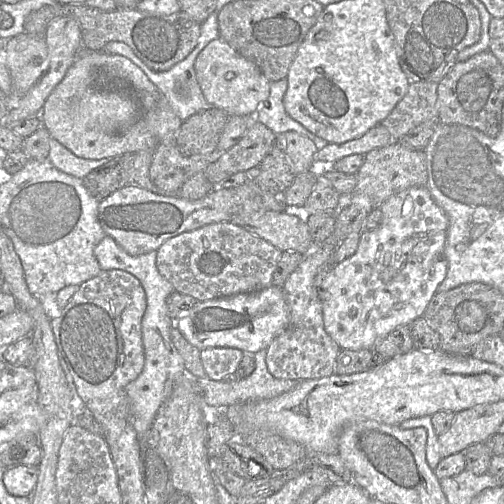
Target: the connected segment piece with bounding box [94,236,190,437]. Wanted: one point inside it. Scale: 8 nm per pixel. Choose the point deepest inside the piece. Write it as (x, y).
(163, 366)

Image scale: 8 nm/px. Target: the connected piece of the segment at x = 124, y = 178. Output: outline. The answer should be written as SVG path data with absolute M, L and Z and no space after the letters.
M144 150L110 159L105 165L86 175L83 184L99 202L113 192L134 184L143 185L143 189L150 192L165 195L150 180L151 155L151 150Z

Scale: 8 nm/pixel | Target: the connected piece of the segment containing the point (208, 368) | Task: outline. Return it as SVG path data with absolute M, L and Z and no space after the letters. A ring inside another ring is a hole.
M216 347L206 348L200 351L201 361L206 375L213 380L223 380L228 374L236 371L244 352L236 348Z

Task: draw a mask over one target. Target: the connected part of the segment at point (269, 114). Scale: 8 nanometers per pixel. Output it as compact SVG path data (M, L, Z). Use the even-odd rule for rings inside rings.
M287 78L271 82L267 100L258 108L252 120L261 122L276 135L295 131L313 141L318 149L328 142L307 130L301 123L293 119L285 110L283 99L287 91Z

